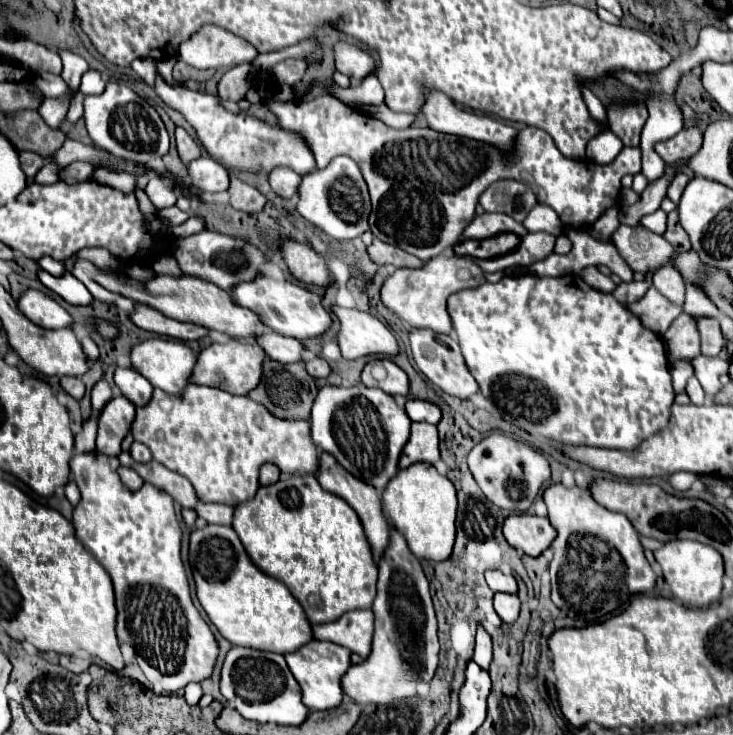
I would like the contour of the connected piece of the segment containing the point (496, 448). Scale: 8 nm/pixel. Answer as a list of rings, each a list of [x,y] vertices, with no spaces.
[[[504,433],[486,435],[468,453],[468,467],[488,501],[510,511],[528,511],[542,483],[550,479],[550,465],[544,455],[520,441],[514,441],[512,437],[506,437]]]

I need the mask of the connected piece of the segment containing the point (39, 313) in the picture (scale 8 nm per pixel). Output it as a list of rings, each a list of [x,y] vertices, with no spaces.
[[[28,289],[16,301],[18,309],[24,317],[28,317],[34,325],[44,329],[62,329],[72,325],[72,317],[48,295],[36,289]]]

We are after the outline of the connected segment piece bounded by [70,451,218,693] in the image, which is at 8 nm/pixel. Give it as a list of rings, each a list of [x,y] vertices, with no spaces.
[[[94,451],[94,453],[72,455],[70,461],[72,479],[78,483],[82,493],[80,503],[74,507],[72,523],[76,529],[76,537],[86,545],[86,549],[94,555],[94,559],[100,561],[100,565],[108,571],[108,575],[114,569],[130,565],[130,569],[122,569],[120,573],[114,571],[114,581],[112,581],[118,607],[116,633],[120,641],[126,641],[120,646],[125,661],[123,669],[134,663],[140,669],[140,675],[148,677],[146,681],[160,685],[168,693],[174,693],[178,689],[184,689],[192,681],[200,683],[212,675],[218,657],[218,643],[190,597],[186,571],[180,559],[182,529],[174,513],[172,497],[150,483],[144,483],[144,487],[140,487],[138,491],[128,491],[126,485],[120,481],[118,467],[120,467],[118,457],[110,457],[106,453]]]

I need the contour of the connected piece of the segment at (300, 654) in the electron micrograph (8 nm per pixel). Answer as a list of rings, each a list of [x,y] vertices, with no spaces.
[[[310,641],[298,651],[286,655],[288,667],[294,673],[296,681],[302,687],[302,701],[314,709],[314,711],[324,711],[324,709],[336,709],[342,703],[342,689],[340,689],[340,679],[350,667],[350,649],[330,643],[330,641]]]

